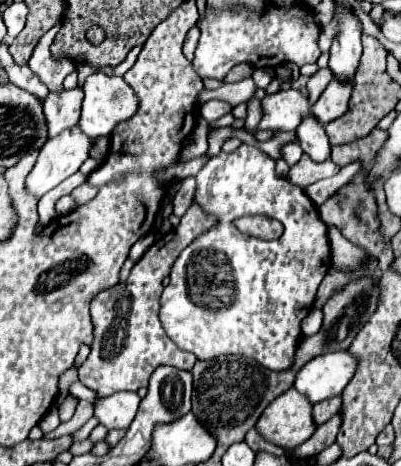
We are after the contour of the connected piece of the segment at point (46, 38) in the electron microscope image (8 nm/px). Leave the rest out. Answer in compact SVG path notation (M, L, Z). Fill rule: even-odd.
M60 23L54 25L50 31L46 31L40 37L40 41L28 61L28 67L40 77L40 81L50 89L50 93L62 93L64 77L76 69L76 65L70 59L54 59L50 55L50 45L52 45L52 39L58 33L58 29L60 29Z

